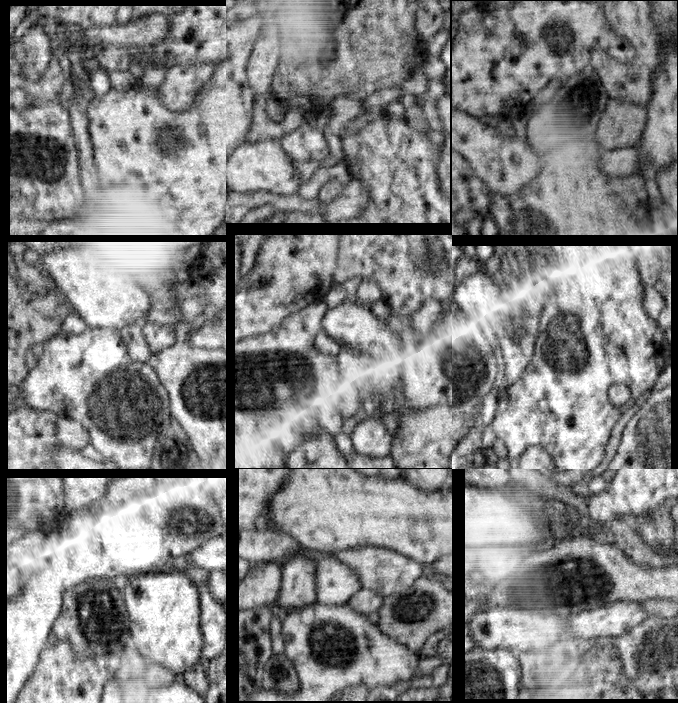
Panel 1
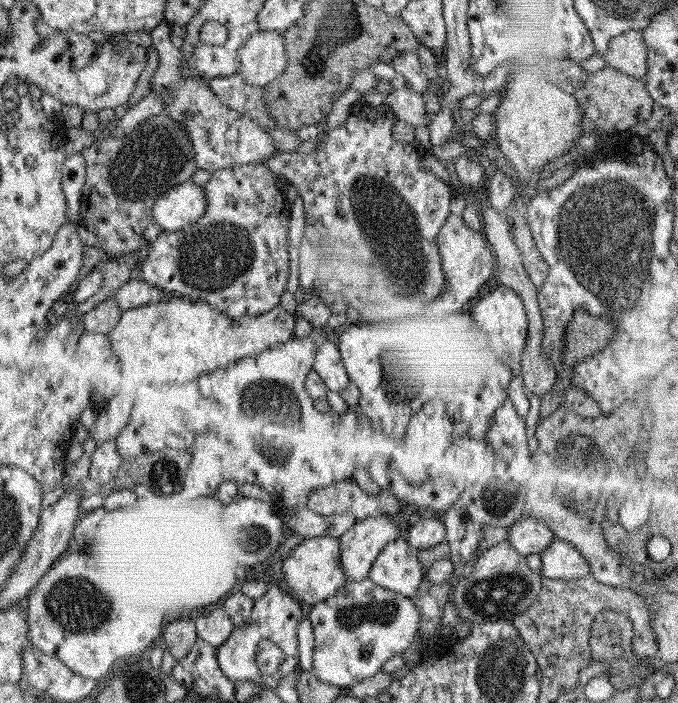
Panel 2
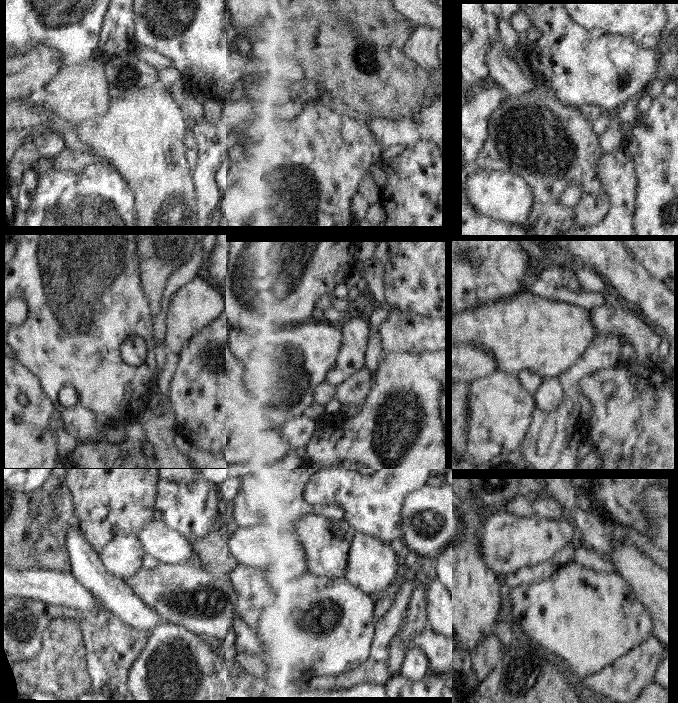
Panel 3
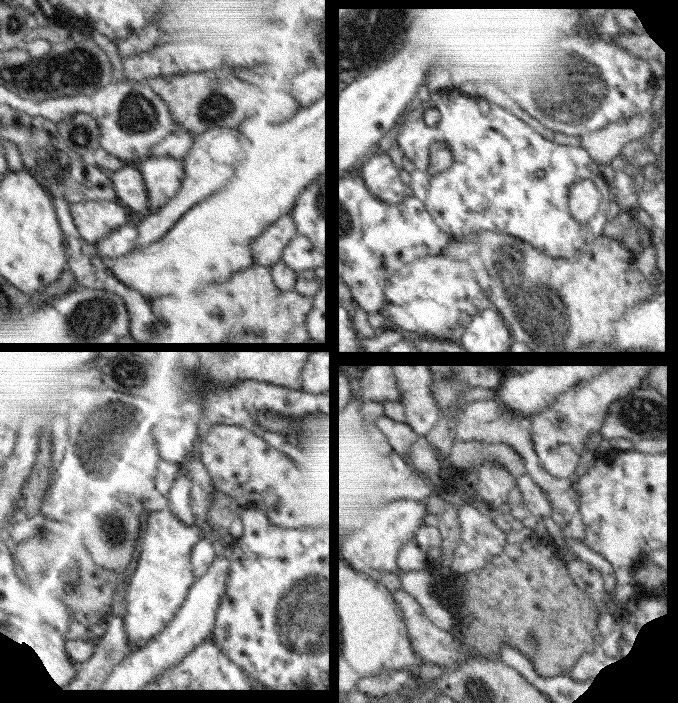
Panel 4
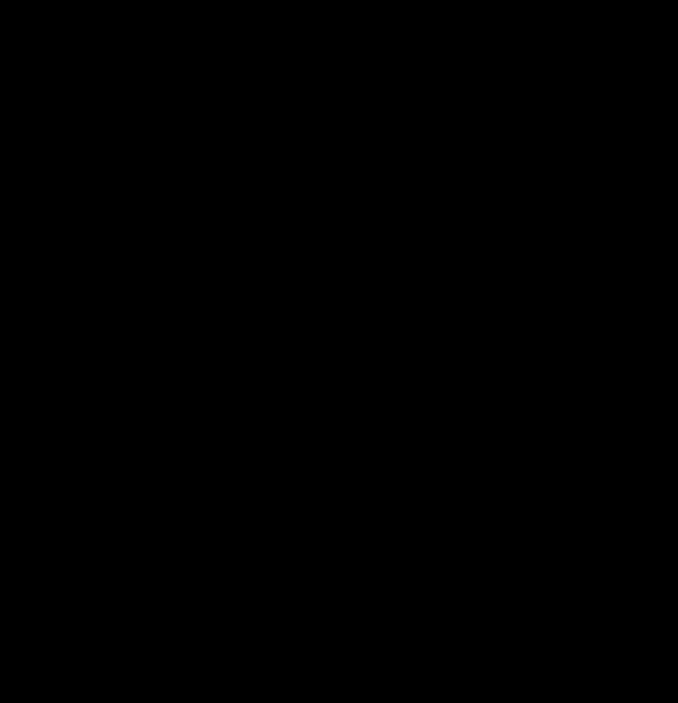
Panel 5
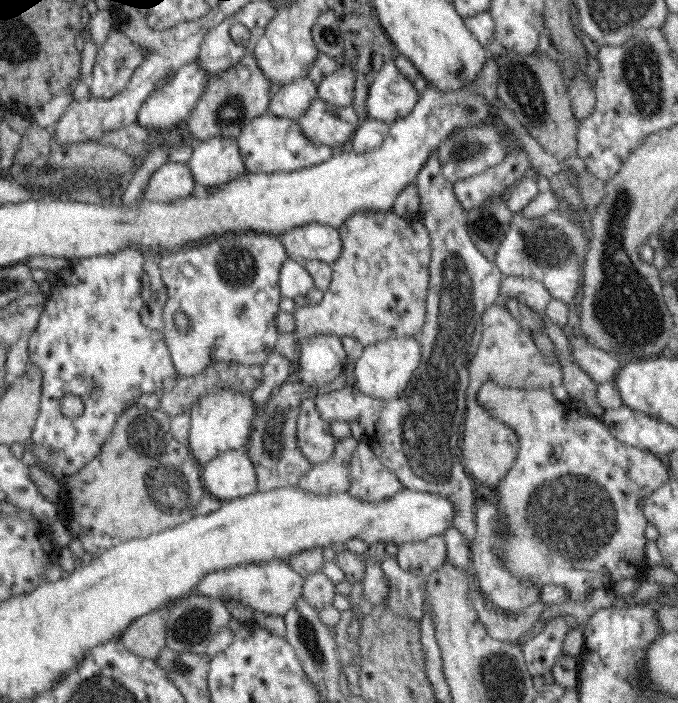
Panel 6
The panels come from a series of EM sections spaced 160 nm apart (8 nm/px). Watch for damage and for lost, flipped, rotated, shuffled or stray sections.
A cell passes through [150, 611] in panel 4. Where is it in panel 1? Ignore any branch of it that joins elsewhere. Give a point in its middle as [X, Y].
[105, 293]

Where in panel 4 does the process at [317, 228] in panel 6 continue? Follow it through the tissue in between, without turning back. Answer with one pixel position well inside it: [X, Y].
[266, 248]

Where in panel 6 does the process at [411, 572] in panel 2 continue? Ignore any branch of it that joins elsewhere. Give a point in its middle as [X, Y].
[333, 124]

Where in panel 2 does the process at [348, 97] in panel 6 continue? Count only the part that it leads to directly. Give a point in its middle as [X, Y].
[358, 548]

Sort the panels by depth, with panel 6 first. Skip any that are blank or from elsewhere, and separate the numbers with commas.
6, 4, 1, 3, 2

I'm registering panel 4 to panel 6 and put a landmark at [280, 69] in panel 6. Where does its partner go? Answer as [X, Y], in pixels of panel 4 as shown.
[138, 126]

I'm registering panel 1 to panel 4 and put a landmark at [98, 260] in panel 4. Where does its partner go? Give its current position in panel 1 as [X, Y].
[211, 568]

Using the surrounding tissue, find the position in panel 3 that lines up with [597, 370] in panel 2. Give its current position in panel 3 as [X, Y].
[89, 375]

